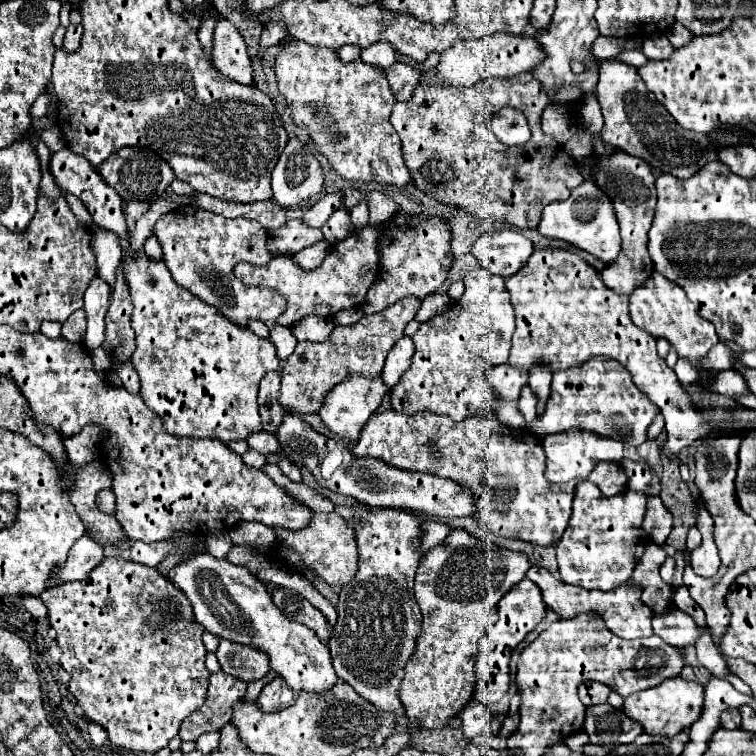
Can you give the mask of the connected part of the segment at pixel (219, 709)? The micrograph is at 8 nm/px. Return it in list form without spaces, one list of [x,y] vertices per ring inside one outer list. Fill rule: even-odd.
[[[223,671],[211,675],[203,707],[181,723],[181,741],[197,741],[201,733],[219,731],[223,725],[227,725],[233,717],[235,701],[239,701],[245,695],[245,691],[245,681],[239,681]]]

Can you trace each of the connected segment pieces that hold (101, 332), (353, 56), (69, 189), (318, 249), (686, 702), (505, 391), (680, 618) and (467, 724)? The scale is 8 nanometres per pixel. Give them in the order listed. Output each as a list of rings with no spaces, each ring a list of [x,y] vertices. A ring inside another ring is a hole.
[[[95,277],[87,291],[85,291],[85,315],[87,315],[87,335],[85,335],[85,347],[95,349],[101,347],[105,341],[105,313],[109,309],[111,299],[111,287],[109,283],[101,281],[101,277]]]
[[[344,45],[343,49],[337,50],[337,57],[343,61],[343,63],[351,63],[351,61],[357,61],[359,59],[359,53],[361,48],[356,45]]]
[[[63,147],[61,151],[53,153],[49,159],[49,171],[57,183],[57,187],[65,193],[71,193],[75,197],[79,197],[83,201],[83,205],[87,207],[87,211],[91,213],[93,221],[97,225],[101,225],[107,231],[113,231],[121,237],[121,247],[123,253],[129,251],[129,233],[127,233],[127,225],[125,225],[125,215],[123,215],[123,199],[117,195],[117,191],[113,187],[109,187],[97,173],[97,169],[89,165],[89,161],[85,161],[85,157],[75,155],[73,151],[69,151],[67,147]]]
[[[319,241],[313,247],[307,247],[299,253],[295,253],[293,261],[297,261],[297,265],[301,265],[301,269],[317,269],[321,265],[321,261],[325,259],[327,251],[329,251],[329,243]]]
[[[675,677],[675,679],[663,681],[661,685],[657,685],[653,689],[645,689],[641,693],[633,693],[633,695],[625,697],[621,711],[625,715],[633,717],[633,721],[637,721],[647,735],[673,737],[679,731],[691,727],[699,719],[701,707],[703,707],[703,687],[693,681]]]
[[[509,362],[495,367],[489,373],[489,381],[499,399],[518,400],[521,389],[527,384],[529,372],[514,368]]]
[[[671,611],[663,615],[653,617],[653,631],[655,635],[661,635],[661,639],[673,647],[685,647],[695,643],[701,635],[694,619],[683,611]]]
[[[471,699],[471,701],[465,705],[465,709],[459,713],[459,717],[461,717],[461,721],[463,721],[463,725],[461,725],[463,735],[465,735],[467,739],[473,739],[473,737],[477,737],[477,735],[485,729],[485,725],[487,725],[489,719],[491,719],[491,713],[489,713],[489,709],[487,709],[485,705],[481,705],[477,699]]]

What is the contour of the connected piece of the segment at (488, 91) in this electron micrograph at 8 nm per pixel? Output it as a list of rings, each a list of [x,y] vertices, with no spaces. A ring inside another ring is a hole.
[[[521,73],[509,79],[483,79],[471,87],[421,83],[409,101],[395,103],[391,125],[401,139],[405,165],[409,167],[413,185],[419,191],[437,199],[439,203],[461,207],[469,215],[491,221],[497,231],[489,233],[515,231],[508,229],[513,227],[517,227],[517,233],[521,233],[523,229],[537,229],[543,207],[553,201],[565,201],[571,189],[585,181],[585,177],[579,173],[577,161],[573,161],[573,157],[569,157],[565,149],[557,141],[553,141],[553,137],[541,131],[541,113],[547,103],[549,99],[543,85],[531,73]],[[501,107],[519,109],[527,117],[529,127],[533,129],[533,143],[527,143],[523,147],[509,147],[493,135],[493,131],[489,129],[489,121]],[[405,115],[407,119],[411,119],[411,127],[405,127]]]

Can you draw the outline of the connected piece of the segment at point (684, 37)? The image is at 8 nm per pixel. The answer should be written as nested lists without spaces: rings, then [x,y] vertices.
[[[675,23],[675,25],[673,25],[673,31],[671,31],[671,35],[669,35],[669,41],[671,41],[673,47],[683,47],[683,45],[687,45],[691,39],[693,39],[693,35],[691,35],[681,23]]]

